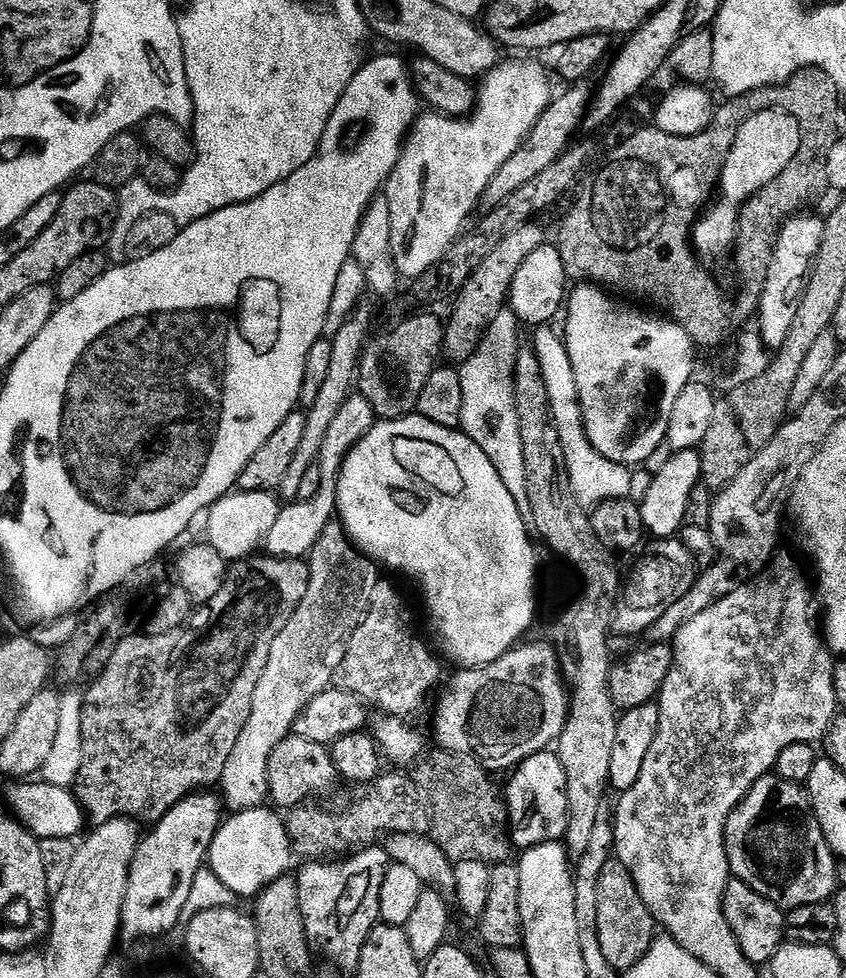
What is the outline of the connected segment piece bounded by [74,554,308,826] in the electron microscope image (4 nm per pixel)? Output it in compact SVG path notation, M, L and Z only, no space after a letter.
M267 554L255 558L235 561L227 569L223 584L217 588L207 604L197 607L189 615L187 623L181 628L158 634L157 636L125 635L114 650L110 662L100 671L99 676L91 681L88 692L83 693L82 706L82 762L76 775L74 795L85 817L93 825L104 824L107 820L116 820L127 816L148 826L155 826L167 812L182 798L191 796L193 792L211 789L219 785L222 770L226 770L226 761L230 759L230 750L234 750L234 742L238 742L238 734L242 734L242 726L246 726L246 718L250 718L250 710L254 702L254 690L258 690L258 678L262 678L262 670L266 670L266 662L270 658L270 646L282 626L290 618L290 614L302 602L302 594L306 594L308 585L308 564L303 559L281 560Z

